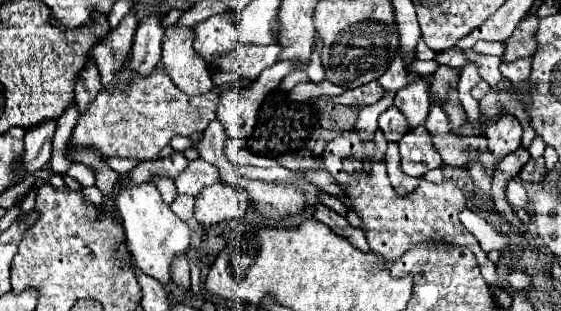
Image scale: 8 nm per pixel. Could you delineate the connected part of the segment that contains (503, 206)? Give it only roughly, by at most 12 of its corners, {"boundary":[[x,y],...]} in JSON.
{"boundary":[[520,145],[494,169],[492,199],[506,221],[524,231],[506,201],[506,183],[518,175],[530,153]]}

